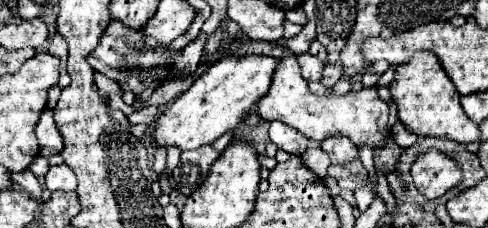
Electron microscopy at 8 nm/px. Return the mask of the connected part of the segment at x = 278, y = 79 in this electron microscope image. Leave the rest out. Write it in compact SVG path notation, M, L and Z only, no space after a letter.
M234 40L226 54L246 56L246 54L266 54L266 56L278 56L280 64L276 66L276 72L272 76L270 90L264 98L258 100L258 114L272 122L284 122L296 130L300 130L304 136L320 142L326 136L342 134L348 136L356 146L368 144L372 148L380 148L388 138L392 138L390 130L386 130L388 120L388 104L380 100L376 88L362 88L358 92L348 92L342 96L316 96L308 90L308 82L300 74L300 66L296 60L296 54L290 52L284 46L276 46L270 42L258 42L258 40Z

